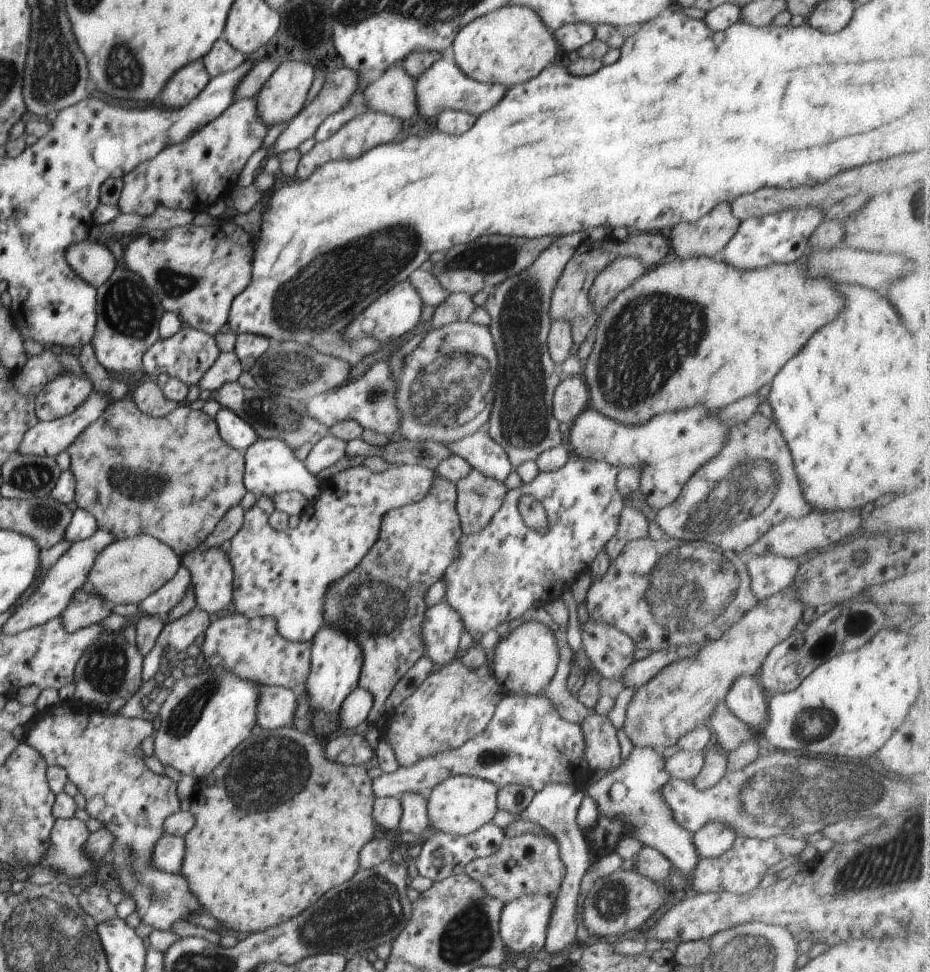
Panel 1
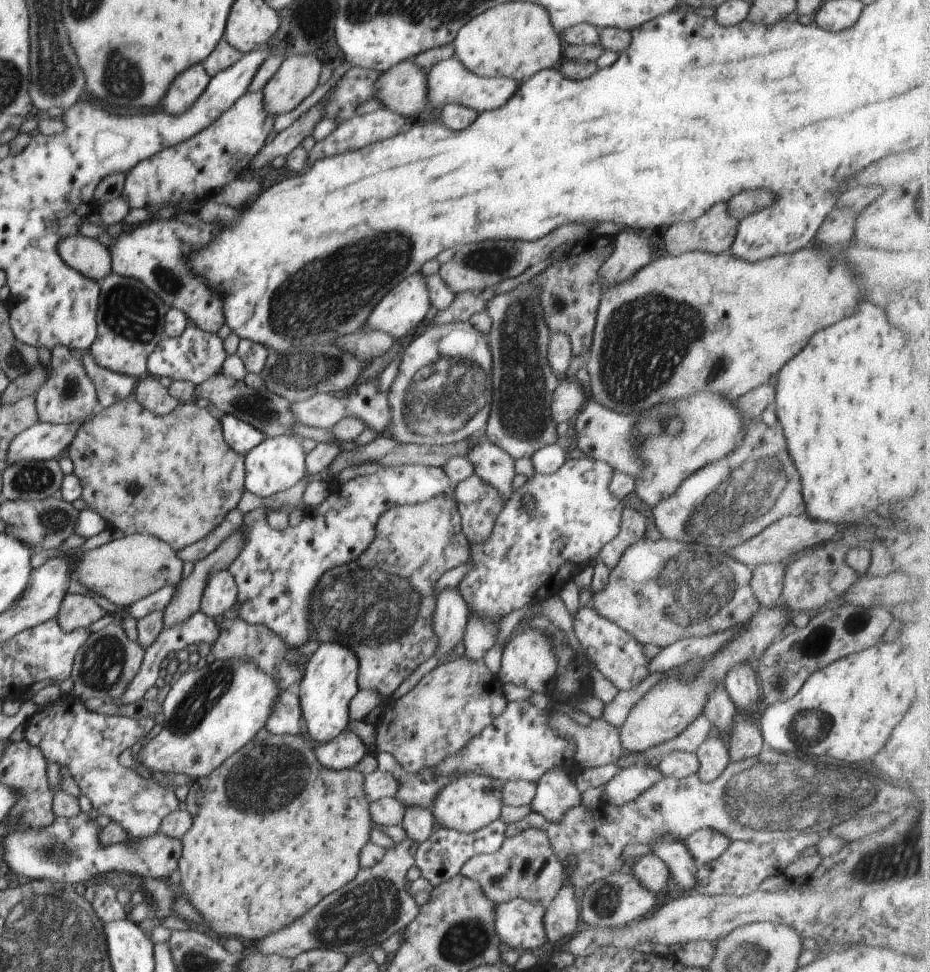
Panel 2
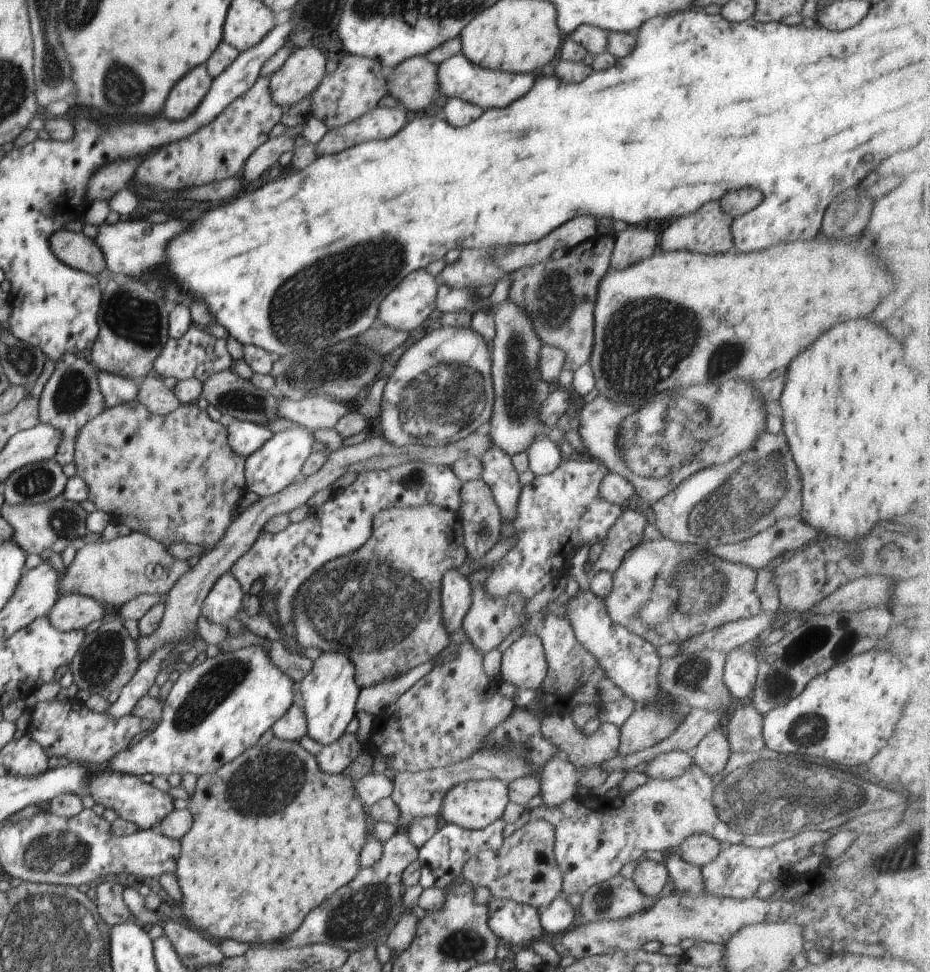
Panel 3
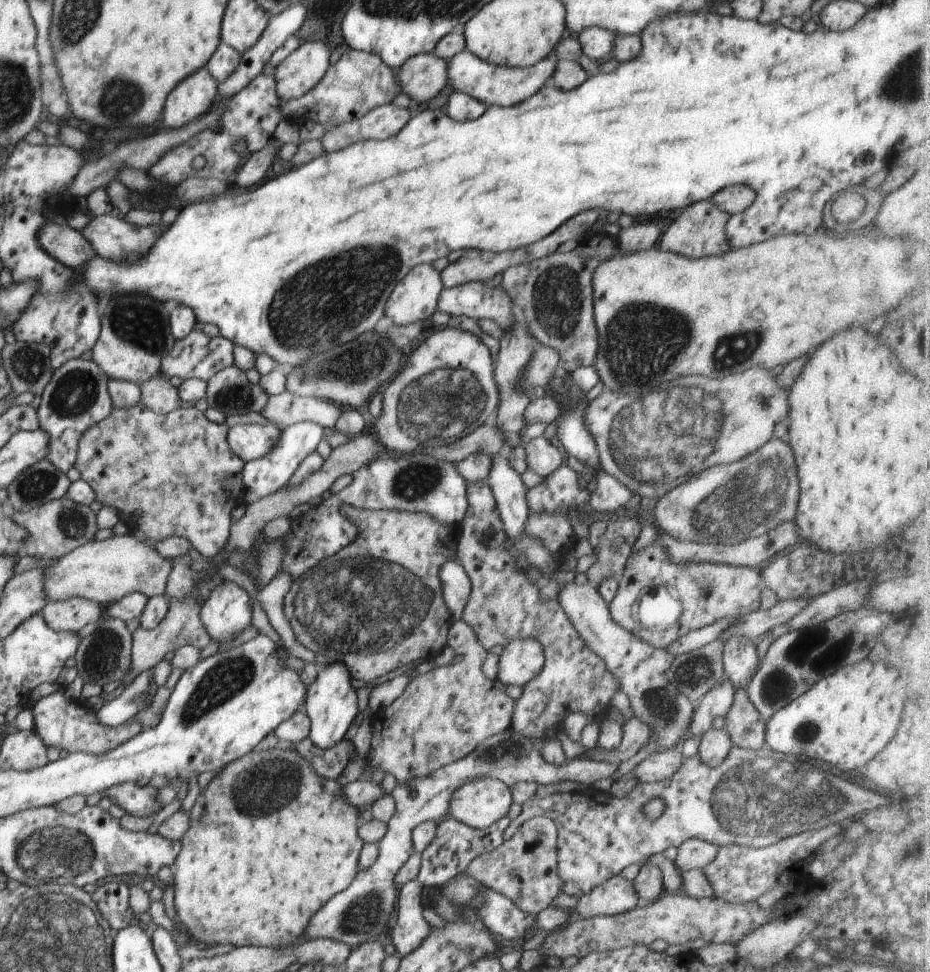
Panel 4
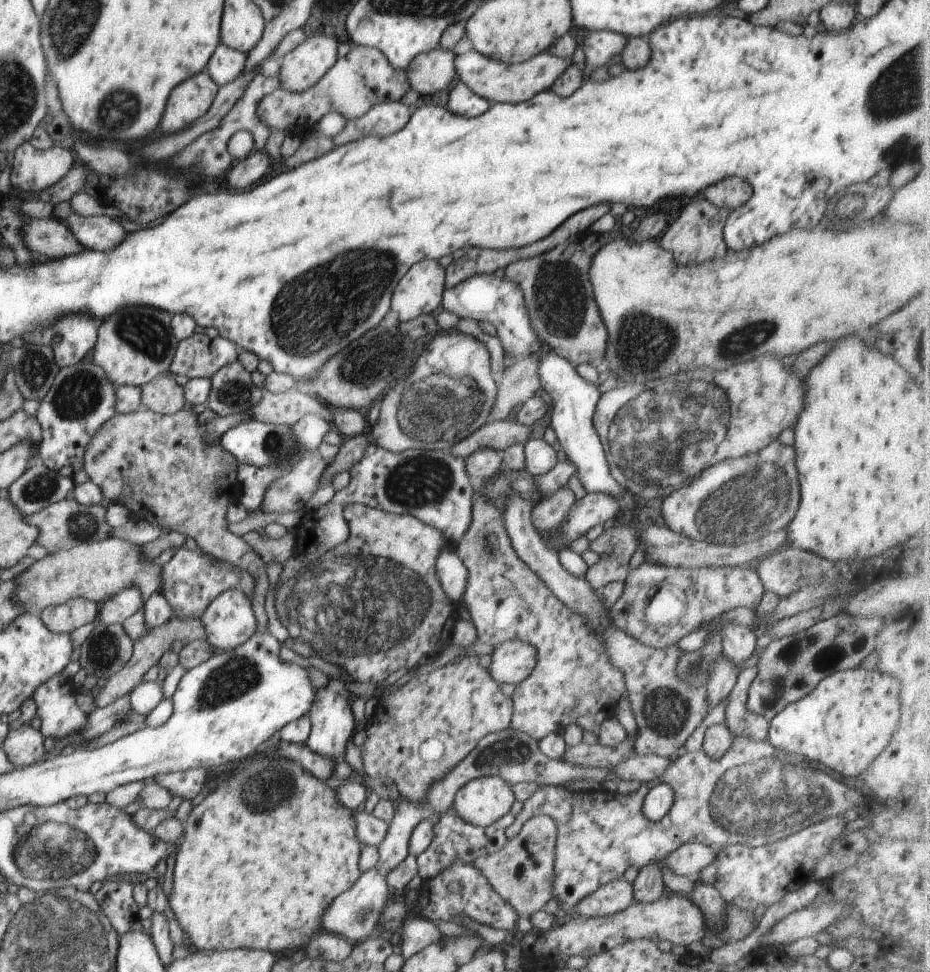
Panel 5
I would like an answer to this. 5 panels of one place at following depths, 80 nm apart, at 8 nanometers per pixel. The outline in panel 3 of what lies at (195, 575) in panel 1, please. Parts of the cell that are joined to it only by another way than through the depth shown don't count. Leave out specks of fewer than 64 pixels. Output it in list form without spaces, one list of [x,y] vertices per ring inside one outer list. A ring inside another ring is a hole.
[[[224,573],[214,583],[204,599],[201,616],[216,624],[240,624],[235,620],[236,613],[242,608],[243,592],[240,583],[230,574]]]

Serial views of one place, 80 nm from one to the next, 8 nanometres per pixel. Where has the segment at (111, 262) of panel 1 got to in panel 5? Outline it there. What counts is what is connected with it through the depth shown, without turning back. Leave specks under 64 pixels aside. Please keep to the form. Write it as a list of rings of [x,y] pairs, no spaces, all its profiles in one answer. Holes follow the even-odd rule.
[[[54,217],[32,218],[22,228],[20,236],[30,252],[46,254],[50,258],[66,258],[84,250],[84,246],[74,238],[65,223]]]

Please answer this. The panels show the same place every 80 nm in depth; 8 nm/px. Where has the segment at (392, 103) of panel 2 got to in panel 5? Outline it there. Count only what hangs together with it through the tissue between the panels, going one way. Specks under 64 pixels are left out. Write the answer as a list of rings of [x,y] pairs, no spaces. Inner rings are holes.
[[[436,48],[422,53],[405,68],[410,89],[416,90],[423,98],[444,90],[455,78],[456,54]]]

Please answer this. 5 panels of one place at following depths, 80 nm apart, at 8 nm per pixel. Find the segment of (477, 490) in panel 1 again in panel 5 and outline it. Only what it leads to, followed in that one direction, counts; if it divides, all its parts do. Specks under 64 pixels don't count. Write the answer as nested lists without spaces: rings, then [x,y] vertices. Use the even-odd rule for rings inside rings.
[[[475,492],[472,512],[470,526],[456,550],[468,570],[463,602],[477,632],[477,640],[481,644],[496,647],[502,640],[519,639],[532,644],[537,650],[536,667],[516,686],[511,696],[511,728],[532,736],[538,742],[550,734],[562,733],[570,724],[580,726],[583,731],[598,734],[602,722],[617,712],[620,698],[627,697],[624,674],[616,666],[612,666],[602,636],[590,630],[588,622],[580,614],[570,612],[570,608],[558,600],[548,586],[518,558],[506,532],[503,516],[498,512],[498,506],[486,500],[484,494]]]

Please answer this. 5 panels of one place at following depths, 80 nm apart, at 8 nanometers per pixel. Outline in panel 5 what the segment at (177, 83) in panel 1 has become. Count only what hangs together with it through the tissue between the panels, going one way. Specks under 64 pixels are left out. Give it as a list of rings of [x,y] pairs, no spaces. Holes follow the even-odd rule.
[[[207,69],[187,78],[182,88],[174,88],[168,98],[166,112],[160,122],[162,134],[182,132],[197,118],[204,116],[216,98],[219,86],[210,78]]]

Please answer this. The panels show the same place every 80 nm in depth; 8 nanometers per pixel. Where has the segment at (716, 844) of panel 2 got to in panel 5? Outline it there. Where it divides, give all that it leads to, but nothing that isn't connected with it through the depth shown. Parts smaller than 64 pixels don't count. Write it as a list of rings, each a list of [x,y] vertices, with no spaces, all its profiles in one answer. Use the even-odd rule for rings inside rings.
[[[687,843],[672,852],[662,860],[662,866],[666,866],[678,876],[686,876],[695,880],[714,862],[717,854],[705,844]]]

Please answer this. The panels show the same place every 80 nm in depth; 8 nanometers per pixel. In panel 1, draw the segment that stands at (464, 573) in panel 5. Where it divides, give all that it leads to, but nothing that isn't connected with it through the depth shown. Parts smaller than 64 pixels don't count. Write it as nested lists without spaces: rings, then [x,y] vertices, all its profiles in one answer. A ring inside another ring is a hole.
[[[444,600],[424,613],[421,624],[424,656],[435,668],[448,665],[459,657],[463,631],[459,614]]]

